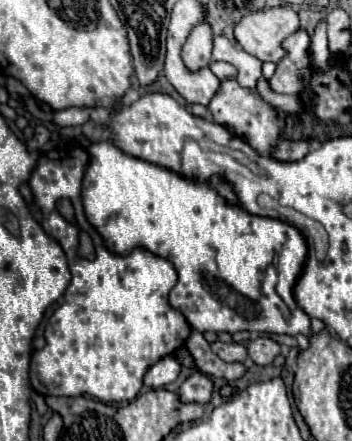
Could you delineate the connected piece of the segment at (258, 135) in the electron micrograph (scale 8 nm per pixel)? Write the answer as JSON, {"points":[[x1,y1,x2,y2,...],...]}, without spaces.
{"points":[[226,78,220,82,216,96,208,104,208,110,216,124,226,126,228,130,232,130,236,136,246,140,254,150,258,150,262,154,270,152,270,148,276,144,276,140,284,128,284,120,280,118,280,114,274,108,270,108,256,92,244,90,242,86,238,86,238,82,234,78]]}

